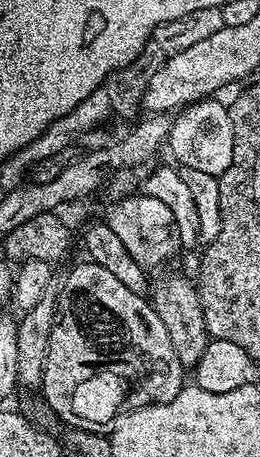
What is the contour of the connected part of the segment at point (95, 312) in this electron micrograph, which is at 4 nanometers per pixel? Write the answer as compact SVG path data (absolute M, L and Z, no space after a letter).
M83 260L64 278L64 287L58 290L56 300L56 315L54 316L54 328L50 328L50 352L46 352L46 368L44 369L44 380L42 383L42 391L44 390L44 398L48 401L48 406L61 418L64 422L72 422L68 424L83 424L88 428L100 428L100 425L111 423L125 409L124 397L131 392L132 386L140 386L144 382L144 398L143 405L155 406L157 402L169 402L174 400L174 396L178 396L178 392L184 389L186 385L185 367L180 365L178 360L178 352L174 352L174 344L170 344L170 336L166 332L162 320L158 320L158 312L154 312L151 301L143 294L135 294L121 280L111 272L106 272L101 264L96 264L91 260Z

